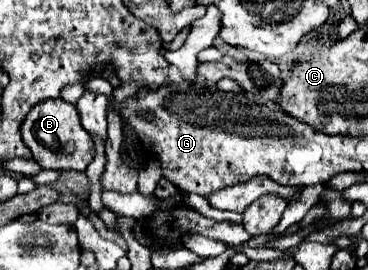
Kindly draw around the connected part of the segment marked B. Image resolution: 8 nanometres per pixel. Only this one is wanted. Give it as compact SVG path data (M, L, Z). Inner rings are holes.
M47 99L29 111L25 123L21 125L23 143L29 147L33 159L41 165L41 169L63 169L63 171L85 171L87 165L95 157L95 147L89 133L81 127L77 107L63 99ZM73 141L75 149L67 155L65 143Z

